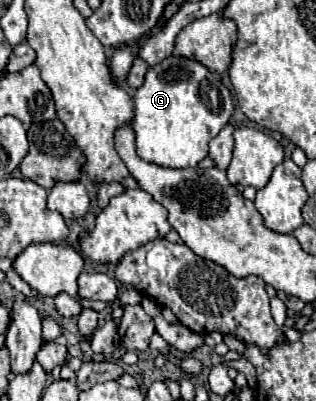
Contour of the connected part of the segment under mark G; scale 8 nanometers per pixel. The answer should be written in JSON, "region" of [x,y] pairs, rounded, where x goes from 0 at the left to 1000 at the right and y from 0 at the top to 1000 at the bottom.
{"region":[[[535,140],[472,170],[459,209],[427,229],[427,329],[434,384],[465,404],[528,409],[516,374],[547,374],[554,419],[611,419],[661,379],[661,354],[712,319],[737,284],[731,229],[706,214],[699,190],[661,180],[617,150]]]}

